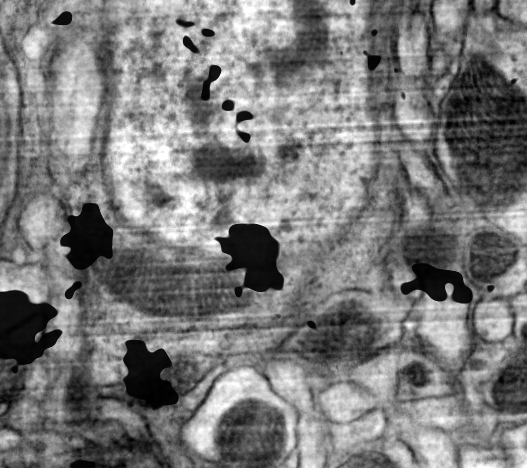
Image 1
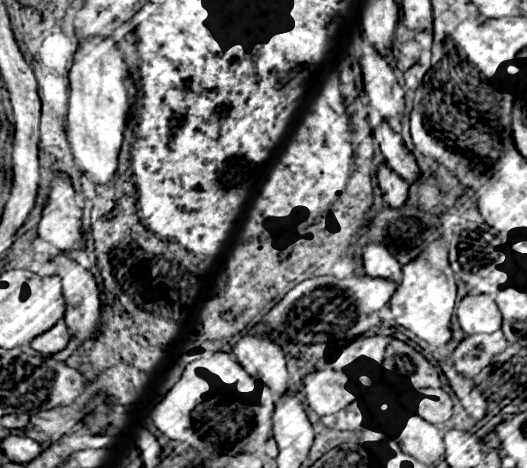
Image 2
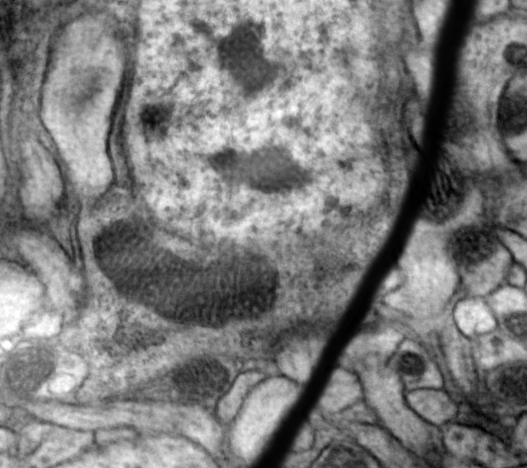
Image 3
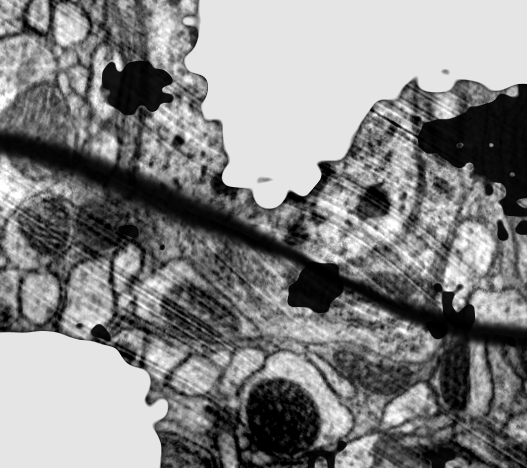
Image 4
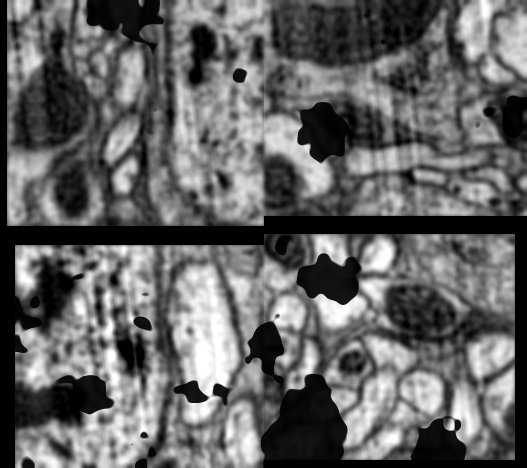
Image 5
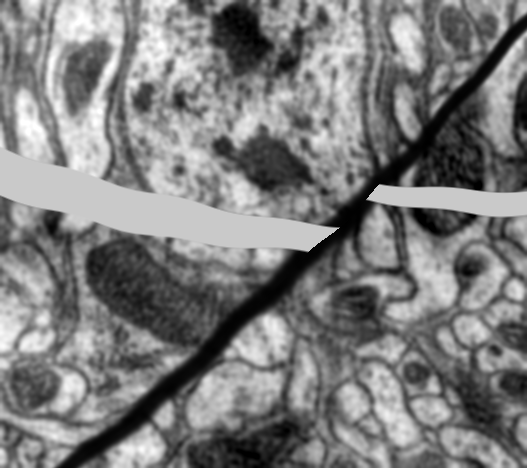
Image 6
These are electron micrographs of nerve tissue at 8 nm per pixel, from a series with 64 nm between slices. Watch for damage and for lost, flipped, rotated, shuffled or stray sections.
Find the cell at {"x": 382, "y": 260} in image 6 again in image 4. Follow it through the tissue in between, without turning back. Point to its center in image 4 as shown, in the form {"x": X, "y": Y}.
{"x": 129, "y": 262}

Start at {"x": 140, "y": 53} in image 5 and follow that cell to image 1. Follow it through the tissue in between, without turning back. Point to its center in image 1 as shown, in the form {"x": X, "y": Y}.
{"x": 412, "y": 115}

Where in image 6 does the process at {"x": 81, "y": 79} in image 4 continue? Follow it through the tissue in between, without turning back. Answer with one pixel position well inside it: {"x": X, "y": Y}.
{"x": 438, "y": 78}

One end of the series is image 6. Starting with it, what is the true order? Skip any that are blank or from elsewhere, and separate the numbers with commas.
6, 3, 5, 2, 1, 4

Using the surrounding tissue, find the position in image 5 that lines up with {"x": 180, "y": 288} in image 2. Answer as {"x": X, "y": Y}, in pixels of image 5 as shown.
{"x": 367, "y": 24}

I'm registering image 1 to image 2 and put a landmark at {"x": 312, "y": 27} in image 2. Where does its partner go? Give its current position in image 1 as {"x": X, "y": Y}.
{"x": 281, "y": 12}

